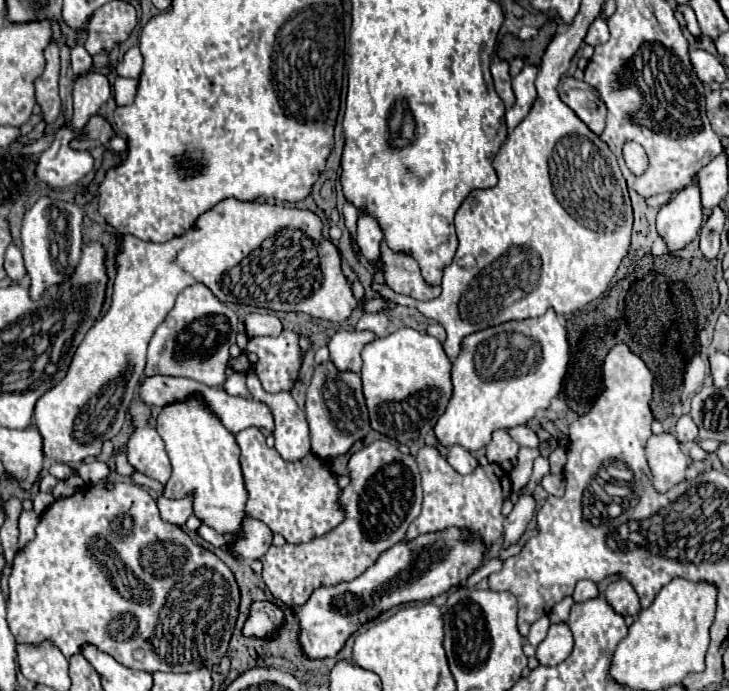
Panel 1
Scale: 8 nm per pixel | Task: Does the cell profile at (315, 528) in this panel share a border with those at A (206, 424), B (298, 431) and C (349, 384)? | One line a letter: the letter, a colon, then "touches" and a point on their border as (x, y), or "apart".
A: touches (241, 473)
B: touches (288, 459)
C: touches (319, 456)

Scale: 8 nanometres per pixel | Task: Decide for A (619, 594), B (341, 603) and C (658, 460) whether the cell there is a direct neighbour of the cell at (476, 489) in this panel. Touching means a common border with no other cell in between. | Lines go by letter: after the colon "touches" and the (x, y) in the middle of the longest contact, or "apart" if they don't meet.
A: apart
B: touches (447, 528)
C: apart

